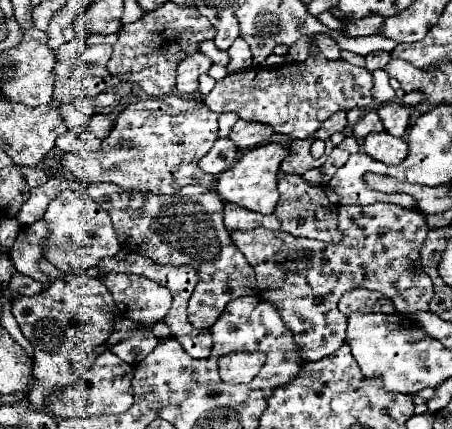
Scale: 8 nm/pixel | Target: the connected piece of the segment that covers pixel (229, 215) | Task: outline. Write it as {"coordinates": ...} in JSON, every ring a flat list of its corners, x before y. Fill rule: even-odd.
{"coordinates":[[224,205,224,225,232,233,236,247,244,253,248,263,254,267,258,289,264,301,278,307,284,325,292,331,296,345,300,347,304,361,318,361,326,355,332,355,346,339,347,316,340,313,338,302,346,291,366,287,382,293,392,299,398,313,412,313,418,309,428,309,428,301,434,295,432,279,422,271,420,265,420,247,428,233,426,217,416,209,402,209,400,205,342,205,338,209,338,231,342,233,340,243,322,243,316,239,294,237,286,231,254,229,254,227,280,227,280,221,274,215,262,215,246,211,240,205]]}

